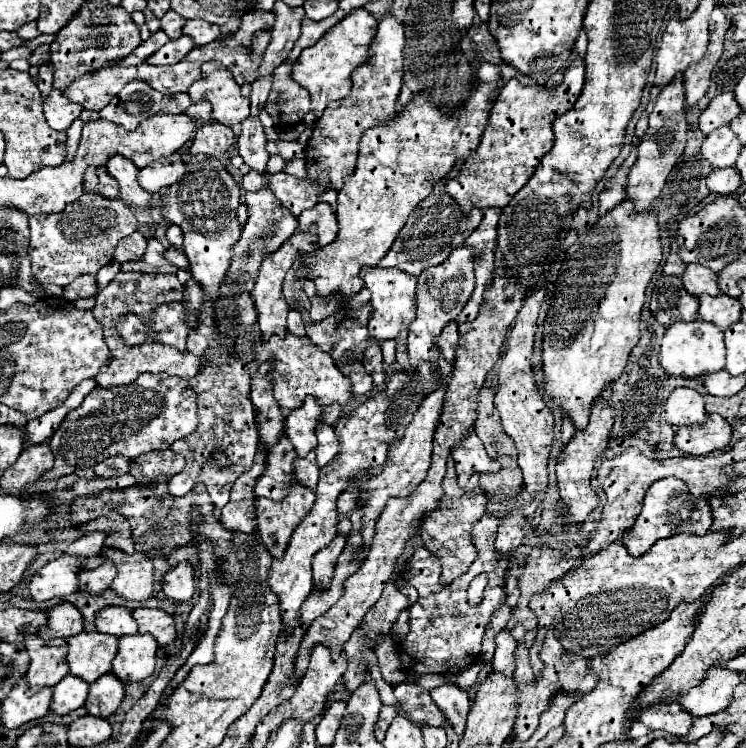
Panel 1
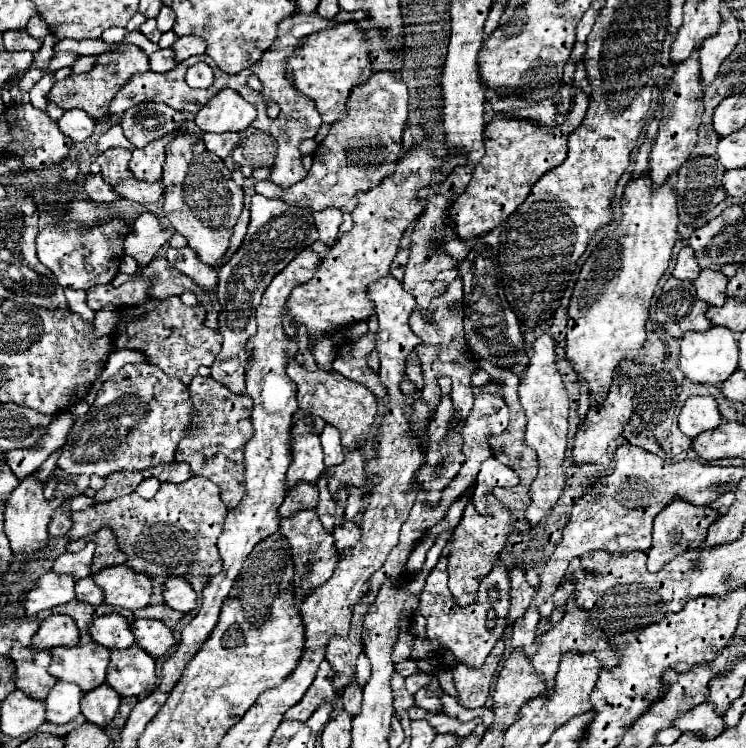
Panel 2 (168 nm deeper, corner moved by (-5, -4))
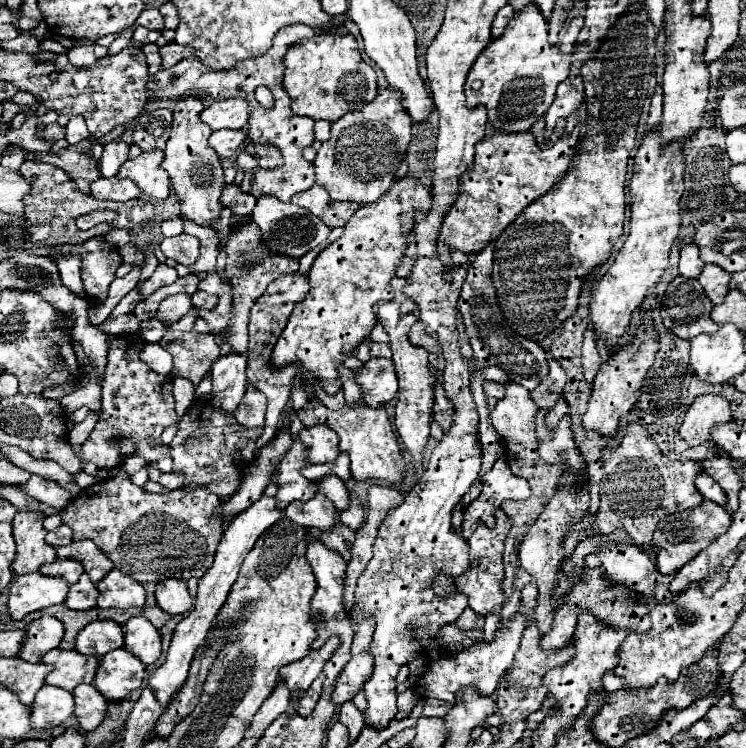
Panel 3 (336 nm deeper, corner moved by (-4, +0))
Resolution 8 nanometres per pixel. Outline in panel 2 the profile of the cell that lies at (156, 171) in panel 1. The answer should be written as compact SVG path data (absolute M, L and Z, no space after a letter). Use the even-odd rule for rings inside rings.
M127 178L115 184L113 190L119 194L119 198L139 204L153 204L161 198L161 182L139 182L135 178Z

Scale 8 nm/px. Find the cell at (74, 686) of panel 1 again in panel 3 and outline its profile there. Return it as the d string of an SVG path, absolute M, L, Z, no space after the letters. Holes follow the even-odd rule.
M44 684L32 704L32 728L60 726L74 712L74 696L58 686Z

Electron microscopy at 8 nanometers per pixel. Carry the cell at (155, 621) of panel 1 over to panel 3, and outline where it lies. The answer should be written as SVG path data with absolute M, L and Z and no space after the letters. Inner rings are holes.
M130 618L124 626L124 648L134 652L146 666L154 664L162 652L162 638L146 618Z

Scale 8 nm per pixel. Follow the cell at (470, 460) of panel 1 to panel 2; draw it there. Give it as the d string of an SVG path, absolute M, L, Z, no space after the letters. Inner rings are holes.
M489 458L489 460L483 462L483 466L479 470L479 476L477 476L477 482L475 482L475 494L471 498L471 504L475 506L477 512L487 514L485 494L489 494L495 486L513 488L517 484L519 484L519 478L511 468L503 466L497 458Z

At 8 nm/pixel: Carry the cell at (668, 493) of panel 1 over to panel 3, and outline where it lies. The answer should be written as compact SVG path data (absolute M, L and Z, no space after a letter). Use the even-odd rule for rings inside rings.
M704 500L696 508L688 508L666 516L664 520L658 522L658 530L654 532L656 568L662 574L678 572L682 564L690 562L702 548L706 548L706 544L710 544L710 540L714 540L714 536L720 536L722 532L726 532L728 526L730 526L730 514L712 500Z

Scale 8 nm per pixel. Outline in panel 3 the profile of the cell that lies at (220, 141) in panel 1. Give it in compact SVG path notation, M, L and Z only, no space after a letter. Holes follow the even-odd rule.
M216 130L210 134L210 146L218 152L220 158L232 158L246 142L244 130Z

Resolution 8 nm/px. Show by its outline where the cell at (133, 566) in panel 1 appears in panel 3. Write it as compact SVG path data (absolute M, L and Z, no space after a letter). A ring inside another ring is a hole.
M112 570L96 584L100 596L96 606L98 608L130 608L130 606L144 606L146 590L140 582L132 580L132 576Z

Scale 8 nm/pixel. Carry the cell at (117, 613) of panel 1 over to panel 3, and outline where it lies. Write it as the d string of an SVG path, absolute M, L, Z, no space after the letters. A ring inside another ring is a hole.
M114 620L90 622L86 628L80 630L80 634L76 638L78 652L86 652L86 654L94 654L94 656L104 656L110 650L122 648L122 646L124 646L122 626L116 624Z

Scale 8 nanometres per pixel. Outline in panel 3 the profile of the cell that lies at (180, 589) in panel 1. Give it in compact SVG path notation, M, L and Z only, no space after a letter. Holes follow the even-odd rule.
M166 578L156 584L158 606L168 614L182 614L192 608L192 598L188 594L186 582L178 578Z

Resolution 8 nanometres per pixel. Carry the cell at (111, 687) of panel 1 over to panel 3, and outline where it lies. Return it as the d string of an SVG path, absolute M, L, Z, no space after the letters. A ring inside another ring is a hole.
M82 684L82 688L74 688L72 694L76 698L74 714L80 722L80 728L88 732L100 726L102 720L106 718L108 700L92 684Z

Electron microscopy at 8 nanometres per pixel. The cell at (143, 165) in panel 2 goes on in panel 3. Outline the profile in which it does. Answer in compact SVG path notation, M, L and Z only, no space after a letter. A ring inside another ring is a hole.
M162 150L142 152L138 158L126 160L122 164L118 178L130 178L142 188L144 194L156 200L164 200L170 194L170 182L160 162L162 162Z

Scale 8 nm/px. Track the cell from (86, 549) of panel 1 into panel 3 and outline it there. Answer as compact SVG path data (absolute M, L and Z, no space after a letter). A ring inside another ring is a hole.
M58 558L58 560L54 560L54 562L44 564L38 572L46 574L46 576L62 576L62 578L66 578L70 584L74 584L74 582L78 582L80 574L84 572L84 566L82 566L80 560L74 560L74 558L64 558L64 560Z

